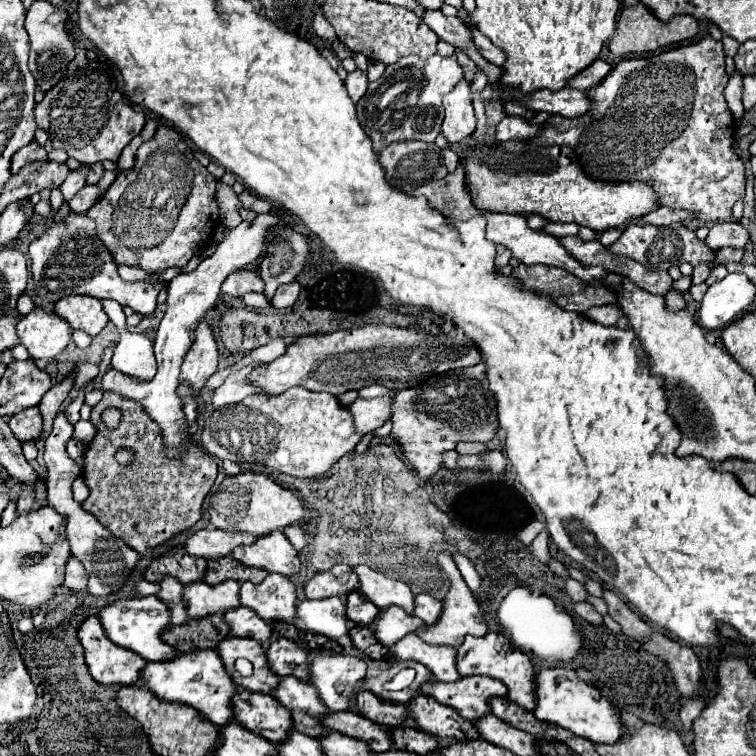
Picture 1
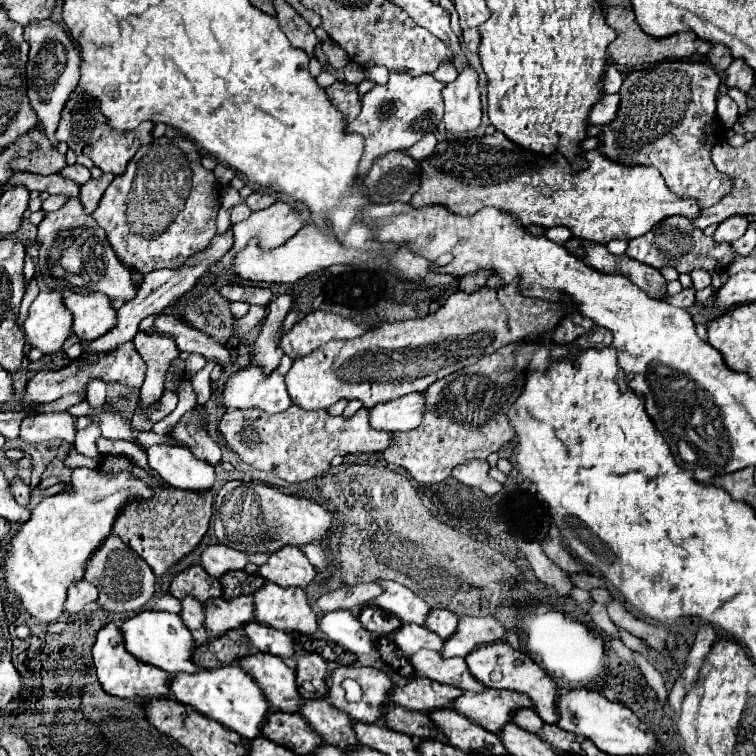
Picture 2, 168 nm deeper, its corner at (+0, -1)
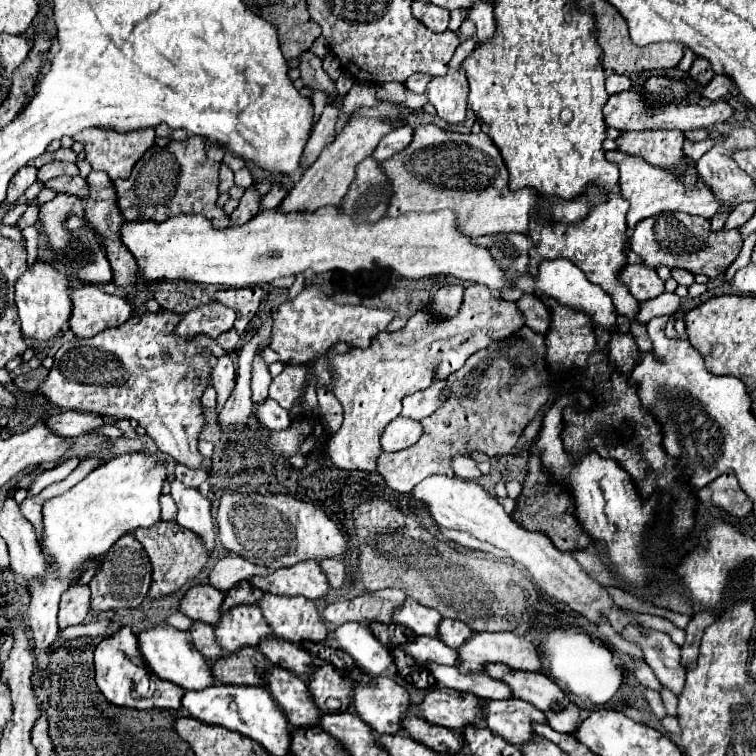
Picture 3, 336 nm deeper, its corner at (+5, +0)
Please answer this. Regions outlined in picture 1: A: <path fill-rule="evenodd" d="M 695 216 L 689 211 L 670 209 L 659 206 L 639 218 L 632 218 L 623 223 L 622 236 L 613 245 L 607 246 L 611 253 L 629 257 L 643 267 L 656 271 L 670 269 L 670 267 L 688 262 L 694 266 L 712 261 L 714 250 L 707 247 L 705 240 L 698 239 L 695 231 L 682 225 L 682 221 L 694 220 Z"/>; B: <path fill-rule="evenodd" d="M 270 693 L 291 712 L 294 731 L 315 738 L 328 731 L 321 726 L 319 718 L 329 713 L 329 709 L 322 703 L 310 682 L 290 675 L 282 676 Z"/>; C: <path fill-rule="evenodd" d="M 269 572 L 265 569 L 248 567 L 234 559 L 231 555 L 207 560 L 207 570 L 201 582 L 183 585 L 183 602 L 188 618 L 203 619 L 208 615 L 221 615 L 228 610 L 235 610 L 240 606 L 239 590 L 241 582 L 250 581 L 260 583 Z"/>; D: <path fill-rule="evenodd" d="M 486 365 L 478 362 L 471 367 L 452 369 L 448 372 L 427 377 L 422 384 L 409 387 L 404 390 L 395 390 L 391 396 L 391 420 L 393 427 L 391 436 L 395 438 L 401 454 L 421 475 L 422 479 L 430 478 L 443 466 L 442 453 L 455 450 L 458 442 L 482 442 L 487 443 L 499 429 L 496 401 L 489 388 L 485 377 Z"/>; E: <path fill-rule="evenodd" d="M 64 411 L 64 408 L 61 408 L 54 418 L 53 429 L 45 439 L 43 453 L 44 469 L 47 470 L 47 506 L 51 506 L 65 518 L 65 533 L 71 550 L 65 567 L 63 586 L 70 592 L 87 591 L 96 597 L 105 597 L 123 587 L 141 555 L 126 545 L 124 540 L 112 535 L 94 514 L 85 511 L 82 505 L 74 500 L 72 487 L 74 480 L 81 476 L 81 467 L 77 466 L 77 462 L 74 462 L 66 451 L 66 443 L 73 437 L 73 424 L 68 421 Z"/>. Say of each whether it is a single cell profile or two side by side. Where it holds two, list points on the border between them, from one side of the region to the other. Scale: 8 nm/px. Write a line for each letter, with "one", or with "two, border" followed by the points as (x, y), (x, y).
A: two, border (681, 222), (677, 221), (667, 225), (632, 224), (623, 232)
B: one
C: two, border (203, 581), (215, 584), (223, 580), (234, 579), (240, 582)
D: one
E: two, border (71, 555), (86, 571), (87, 590)

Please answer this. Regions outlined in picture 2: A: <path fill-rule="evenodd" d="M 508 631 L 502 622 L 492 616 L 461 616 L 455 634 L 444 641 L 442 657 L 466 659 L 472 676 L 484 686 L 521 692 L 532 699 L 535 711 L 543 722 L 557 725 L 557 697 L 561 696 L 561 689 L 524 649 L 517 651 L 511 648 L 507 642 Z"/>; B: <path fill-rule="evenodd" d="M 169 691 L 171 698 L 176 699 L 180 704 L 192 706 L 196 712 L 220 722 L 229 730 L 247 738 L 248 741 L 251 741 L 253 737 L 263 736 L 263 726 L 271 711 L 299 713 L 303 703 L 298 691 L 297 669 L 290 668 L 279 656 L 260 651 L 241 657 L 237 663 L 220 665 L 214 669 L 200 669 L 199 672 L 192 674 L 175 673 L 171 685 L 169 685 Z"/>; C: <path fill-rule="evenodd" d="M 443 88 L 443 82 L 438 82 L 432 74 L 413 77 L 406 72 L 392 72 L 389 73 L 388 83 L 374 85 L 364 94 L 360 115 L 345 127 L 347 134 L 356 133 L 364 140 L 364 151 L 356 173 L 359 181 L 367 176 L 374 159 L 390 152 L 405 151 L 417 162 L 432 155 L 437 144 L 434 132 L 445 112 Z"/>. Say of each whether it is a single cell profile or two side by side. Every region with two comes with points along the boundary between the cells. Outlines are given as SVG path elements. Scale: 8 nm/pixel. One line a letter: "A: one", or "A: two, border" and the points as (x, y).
A: two, border (506, 641), (500, 640), (487, 645), (480, 645), (466, 658)
B: two, border (236, 663), (260, 687), (267, 701), (274, 709)
C: two, border (433, 133), (424, 134), (404, 150)

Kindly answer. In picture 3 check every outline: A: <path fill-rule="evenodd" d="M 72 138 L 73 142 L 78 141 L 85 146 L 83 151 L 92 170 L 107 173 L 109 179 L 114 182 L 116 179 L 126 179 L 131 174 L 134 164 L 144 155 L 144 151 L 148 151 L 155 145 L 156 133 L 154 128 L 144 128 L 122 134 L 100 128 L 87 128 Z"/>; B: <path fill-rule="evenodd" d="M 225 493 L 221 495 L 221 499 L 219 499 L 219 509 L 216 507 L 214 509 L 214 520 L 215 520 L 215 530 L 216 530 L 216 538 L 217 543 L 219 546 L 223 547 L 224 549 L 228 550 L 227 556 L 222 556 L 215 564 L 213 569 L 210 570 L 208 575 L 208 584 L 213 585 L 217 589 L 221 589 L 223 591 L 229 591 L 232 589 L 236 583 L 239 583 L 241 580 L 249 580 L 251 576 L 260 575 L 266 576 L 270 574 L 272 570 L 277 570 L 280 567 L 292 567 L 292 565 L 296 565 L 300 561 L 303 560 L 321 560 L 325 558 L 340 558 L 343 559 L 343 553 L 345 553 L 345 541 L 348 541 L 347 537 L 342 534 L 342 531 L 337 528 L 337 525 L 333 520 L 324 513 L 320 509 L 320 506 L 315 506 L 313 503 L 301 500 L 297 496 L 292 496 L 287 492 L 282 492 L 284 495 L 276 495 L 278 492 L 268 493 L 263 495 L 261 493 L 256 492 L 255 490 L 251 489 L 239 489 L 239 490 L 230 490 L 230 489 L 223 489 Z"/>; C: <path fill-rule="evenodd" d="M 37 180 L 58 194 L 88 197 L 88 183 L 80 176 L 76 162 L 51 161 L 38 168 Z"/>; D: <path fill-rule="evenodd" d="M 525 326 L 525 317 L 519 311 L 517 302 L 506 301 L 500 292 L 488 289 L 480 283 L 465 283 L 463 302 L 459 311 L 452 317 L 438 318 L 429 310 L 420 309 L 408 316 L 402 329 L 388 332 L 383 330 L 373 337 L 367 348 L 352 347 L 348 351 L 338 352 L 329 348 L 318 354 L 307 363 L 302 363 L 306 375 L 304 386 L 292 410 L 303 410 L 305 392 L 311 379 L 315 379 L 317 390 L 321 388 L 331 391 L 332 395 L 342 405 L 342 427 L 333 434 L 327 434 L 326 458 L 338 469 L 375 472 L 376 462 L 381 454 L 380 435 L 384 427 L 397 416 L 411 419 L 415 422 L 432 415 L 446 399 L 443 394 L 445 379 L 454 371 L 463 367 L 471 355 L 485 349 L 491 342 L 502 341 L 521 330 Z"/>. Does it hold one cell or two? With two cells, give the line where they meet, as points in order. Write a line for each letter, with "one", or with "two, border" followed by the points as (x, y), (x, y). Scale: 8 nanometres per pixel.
A: one
B: two, border (228, 553), (238, 554), (252, 562), (264, 564), (271, 570)
C: two, border (79, 176), (59, 175), (49, 178), (43, 183)
D: two, border (444, 380), (434, 381), (425, 388), (407, 394), (401, 400), (400, 415)

